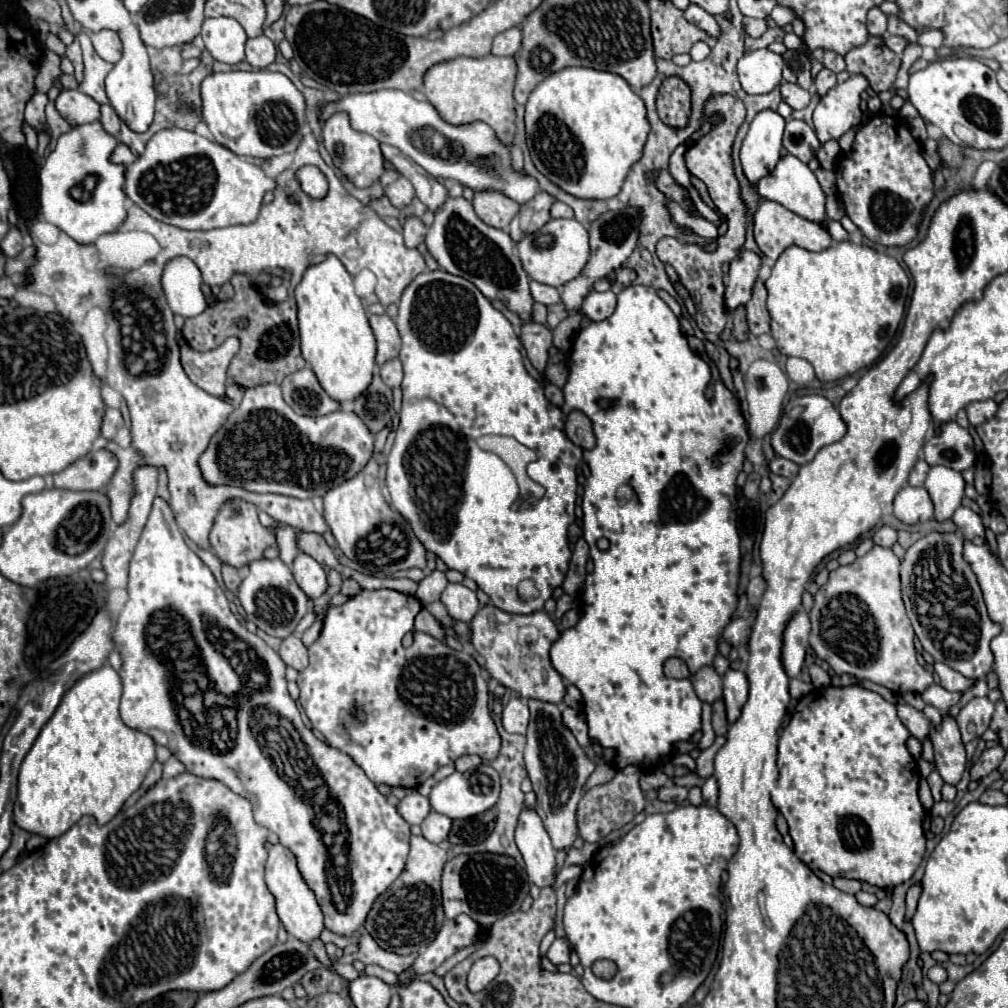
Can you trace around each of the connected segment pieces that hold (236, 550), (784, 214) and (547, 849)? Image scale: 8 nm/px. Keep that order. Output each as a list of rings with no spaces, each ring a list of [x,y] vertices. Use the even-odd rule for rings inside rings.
[[[229,499],[223,503],[223,507],[219,509],[217,517],[215,517],[215,523],[213,523],[213,529],[209,533],[209,543],[211,543],[211,549],[215,551],[215,555],[239,569],[243,565],[249,565],[257,559],[263,557],[263,551],[267,547],[277,547],[277,537],[275,537],[275,531],[269,529],[269,527],[263,527],[257,519],[257,509],[253,503],[247,503],[243,499]]]
[[[763,199],[755,211],[755,217],[753,217],[753,237],[761,249],[761,253],[769,259],[777,259],[787,247],[791,245],[797,245],[797,247],[803,247],[807,251],[823,251],[831,245],[831,239],[829,235],[825,235],[825,227],[821,227],[819,223],[811,223],[807,219],[801,219],[799,215],[791,213],[789,209],[785,209],[781,203],[775,203],[775,201],[767,201]]]
[[[521,809],[515,843],[525,859],[525,872],[528,881],[537,887],[547,887],[555,883],[555,849],[545,831],[545,825],[535,809]]]

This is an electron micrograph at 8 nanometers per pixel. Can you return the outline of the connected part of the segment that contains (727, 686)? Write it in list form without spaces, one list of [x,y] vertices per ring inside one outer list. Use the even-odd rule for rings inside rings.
[[[729,669],[723,677],[723,699],[727,705],[727,723],[733,725],[741,717],[741,709],[749,697],[749,681],[745,673]]]

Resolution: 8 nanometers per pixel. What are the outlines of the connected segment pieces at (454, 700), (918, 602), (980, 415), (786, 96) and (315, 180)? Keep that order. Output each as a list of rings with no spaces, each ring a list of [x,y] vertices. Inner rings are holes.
[[[377,589],[377,591],[359,591],[357,595],[349,597],[349,601],[345,601],[339,607],[331,607],[323,619],[323,629],[319,639],[309,647],[309,665],[299,673],[297,677],[297,685],[301,689],[301,705],[313,725],[313,729],[317,729],[325,741],[345,753],[349,753],[355,763],[369,775],[369,779],[375,785],[389,785],[389,787],[419,787],[425,779],[429,779],[439,767],[443,765],[453,765],[457,757],[461,755],[479,755],[485,761],[493,761],[499,755],[501,749],[501,737],[499,731],[495,727],[495,721],[489,713],[489,693],[487,693],[487,681],[481,675],[481,667],[479,663],[465,651],[455,651],[451,647],[447,647],[445,643],[425,635],[425,633],[415,633],[415,653],[409,653],[403,647],[403,637],[413,629],[415,625],[415,617],[417,613],[423,609],[423,605],[419,603],[417,597],[395,591],[395,589]]]
[[[931,531],[915,541],[901,561],[901,597],[921,647],[967,679],[985,679],[993,669],[989,641],[1001,627],[989,619],[977,575],[963,559],[963,535]]]
[[[987,399],[987,401],[975,401],[975,403],[967,405],[965,409],[967,409],[969,423],[971,423],[973,427],[977,427],[977,425],[981,425],[983,421],[987,421],[987,419],[991,419],[991,417],[995,415],[997,403],[995,403],[993,399]]]
[[[781,83],[779,85],[779,91],[781,91],[781,99],[791,107],[791,109],[803,109],[807,107],[809,99],[811,99],[811,93],[793,85],[793,83]]]
[[[301,167],[297,171],[301,187],[305,193],[309,193],[311,197],[323,197],[327,191],[327,179],[325,175],[321,175],[321,171],[317,171],[317,167]]]

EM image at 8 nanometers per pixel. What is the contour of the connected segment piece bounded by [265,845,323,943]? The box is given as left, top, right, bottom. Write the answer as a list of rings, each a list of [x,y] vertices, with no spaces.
[[[271,845],[267,865],[265,865],[265,883],[267,883],[267,889],[271,891],[271,895],[275,897],[277,915],[279,915],[283,927],[287,929],[287,933],[305,943],[311,943],[313,939],[317,939],[323,929],[323,915],[321,915],[321,909],[317,907],[313,891],[309,891],[309,887],[305,887],[305,881],[301,879],[299,871],[297,871],[297,863],[293,863],[293,853],[289,849],[285,849],[281,845]]]

